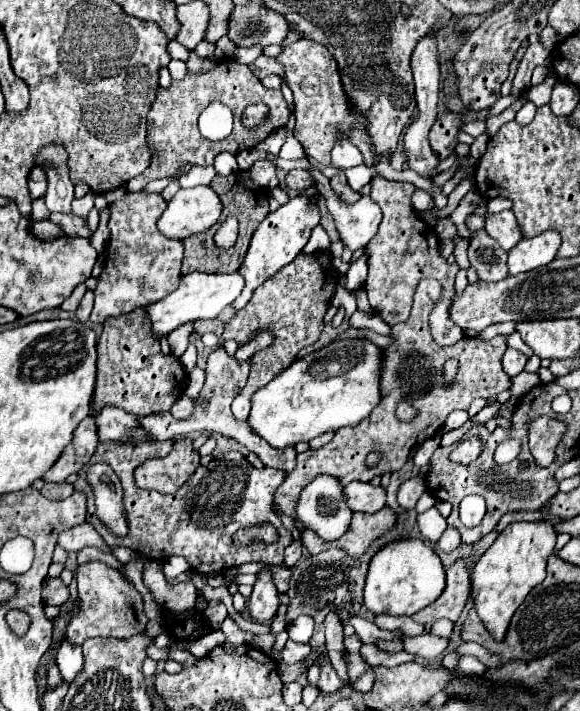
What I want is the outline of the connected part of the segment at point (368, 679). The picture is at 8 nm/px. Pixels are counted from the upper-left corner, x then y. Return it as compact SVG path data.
M368 670L361 678L357 678L357 680L353 682L353 690L355 690L355 692L369 692L369 690L373 688L373 684L375 684L374 672Z

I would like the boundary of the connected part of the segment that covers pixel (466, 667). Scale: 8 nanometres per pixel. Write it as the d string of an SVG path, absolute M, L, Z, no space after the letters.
M462 655L459 659L458 668L461 672L469 674L481 674L487 670L487 667L473 656Z

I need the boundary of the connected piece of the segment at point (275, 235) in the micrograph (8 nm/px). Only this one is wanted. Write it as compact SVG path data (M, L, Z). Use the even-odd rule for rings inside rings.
M297 196L291 198L285 206L281 206L277 212L267 214L267 218L259 224L259 228L253 232L251 238L251 246L245 254L243 264L239 266L239 274L245 278L245 288L243 292L237 296L237 300L233 302L235 310L245 308L245 304L251 300L253 292L271 276L275 276L283 266L291 264L295 260L295 256L303 250L303 246L309 240L309 234L313 230L313 226L319 224L319 208L309 204L307 196Z

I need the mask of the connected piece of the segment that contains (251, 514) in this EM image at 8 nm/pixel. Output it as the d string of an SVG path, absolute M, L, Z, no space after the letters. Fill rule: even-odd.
M101 442L99 446L97 446L97 450L95 450L95 454L93 454L93 458L91 458L91 462L89 462L89 466L91 464L95 464L95 462L107 462L113 470L115 470L115 474L119 476L119 480L121 480L121 486L123 486L123 512L125 512L125 516L127 516L127 524L129 524L129 534L125 536L125 538L119 538L119 536L115 536L115 534L111 534L109 530L107 530L107 526L97 518L97 514L95 514L95 502L93 502L93 490L87 486L87 482L85 482L85 472L83 470L79 470L79 474L77 474L77 480L75 480L75 490L77 492L83 492L85 496L87 496L87 522L89 524L93 524L95 526L95 530L101 534L101 538L107 542L107 546L129 546L129 548L133 548L137 554L143 554L143 556L147 556L147 558L151 558L151 560L165 560L165 558L171 558L171 556L185 556L187 560L189 560L189 564L193 566L193 570L195 572L201 572L201 574L219 574L221 570L225 570L225 568L231 568L231 566L239 566L239 564L245 564L245 562L267 562L267 564L271 564L271 566L275 566L275 564L283 564L283 552L285 552L285 548L293 542L293 536L291 536L291 532L281 524L281 520L277 518L277 514L273 512L273 494L275 494L275 490L283 484L283 480L285 480L285 476L281 476L281 472L273 472L273 468L263 468L263 470L257 470L257 468L253 468L247 460L245 460L245 456L241 454L241 452L227 452L227 454L223 454L223 460L221 462L217 462L217 460L213 460L211 462L211 470L209 468L205 468L205 466L199 466L197 468L197 472L189 478L189 482L185 482L177 492L173 492L173 494L161 494L161 492L149 492L149 490L139 490L137 488L137 484L135 484L135 478L133 478L133 472L135 472L135 468L139 466L139 464L143 464L145 460L149 460L149 458L163 458L163 456L167 456L169 454L169 442L161 442L161 444L141 444L141 446L129 446L129 444L115 444L115 442ZM259 524L273 524L275 526L275 530L279 530L279 548L261 548L261 542L253 542L249 548L235 548L235 544L233 544L233 536L235 536L235 532L239 530L239 528L247 528L247 526L259 526Z

